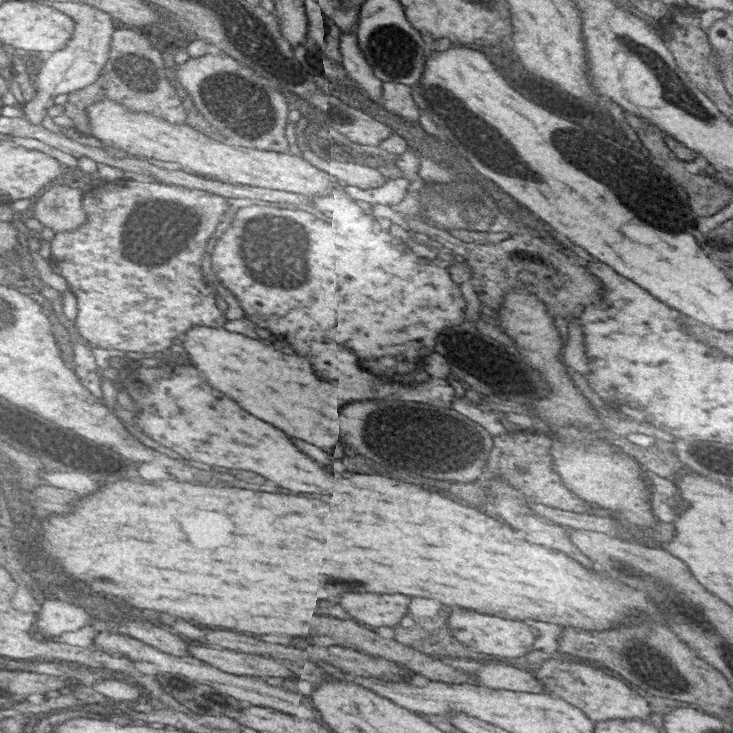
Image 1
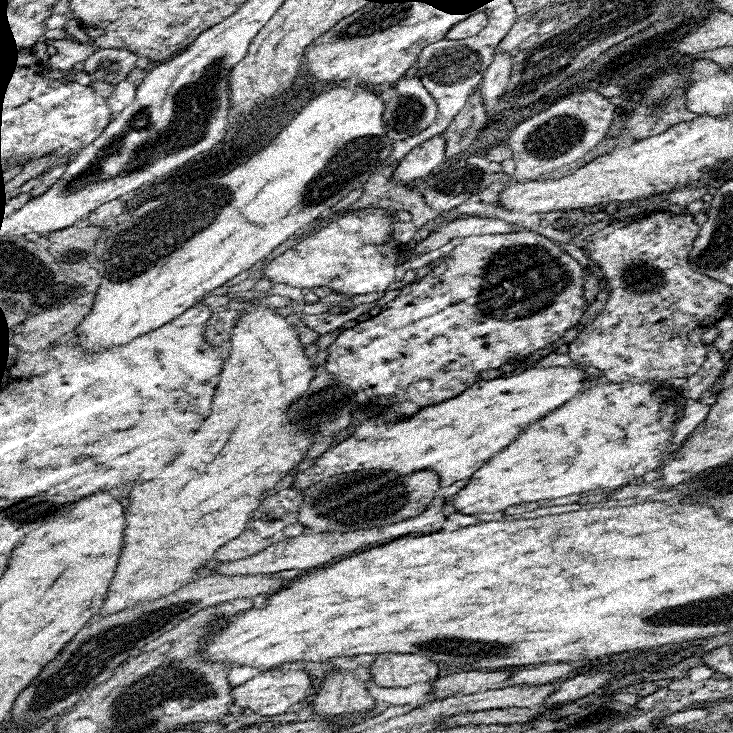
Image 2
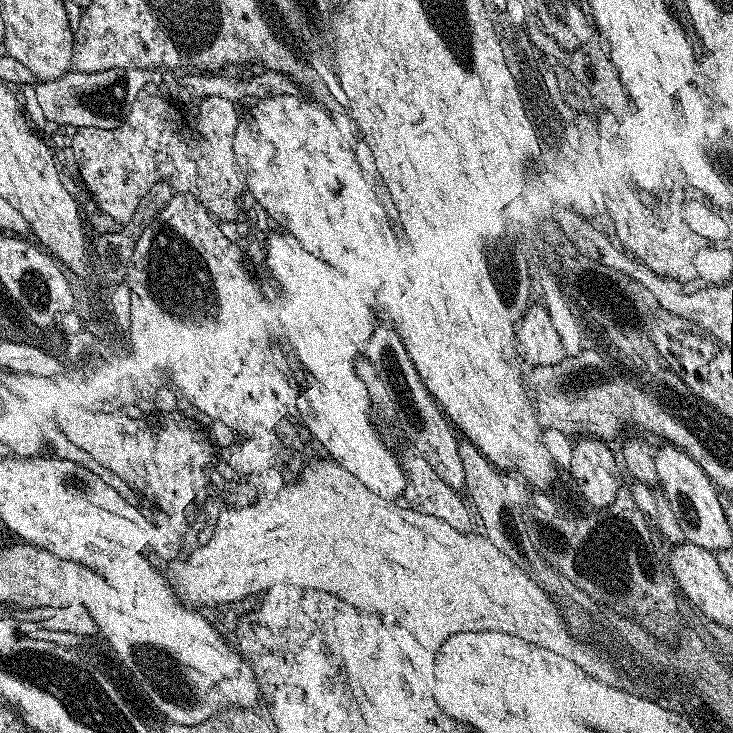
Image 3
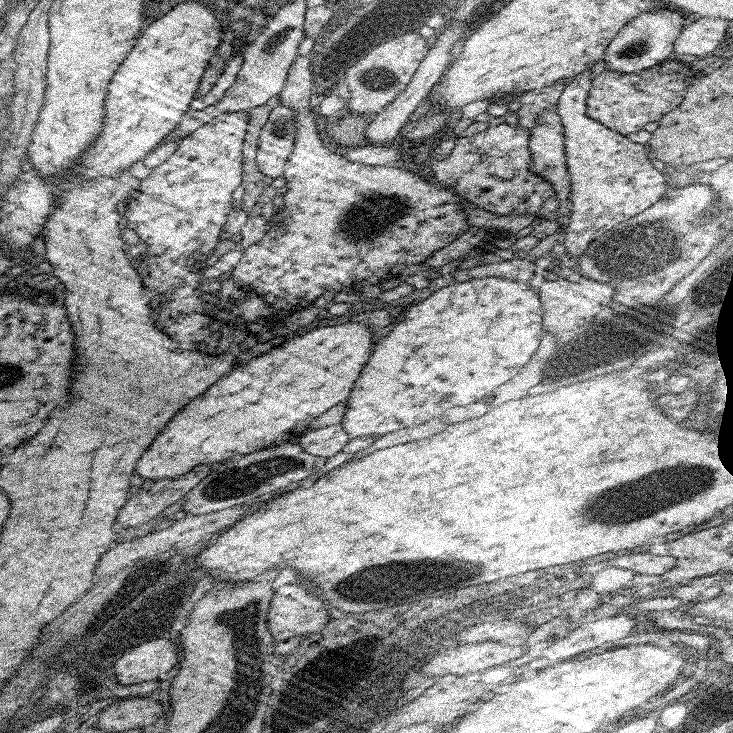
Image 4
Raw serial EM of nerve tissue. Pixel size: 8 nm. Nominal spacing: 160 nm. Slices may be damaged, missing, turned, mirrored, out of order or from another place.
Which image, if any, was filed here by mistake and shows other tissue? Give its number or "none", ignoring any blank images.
none

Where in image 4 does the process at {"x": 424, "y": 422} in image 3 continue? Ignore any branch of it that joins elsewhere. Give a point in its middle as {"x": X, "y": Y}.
{"x": 240, "y": 479}

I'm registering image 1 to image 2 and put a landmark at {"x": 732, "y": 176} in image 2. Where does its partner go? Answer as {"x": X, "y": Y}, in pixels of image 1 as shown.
{"x": 60, "y": 139}

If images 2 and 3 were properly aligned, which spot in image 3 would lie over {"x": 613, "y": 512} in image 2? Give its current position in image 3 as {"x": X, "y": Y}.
{"x": 381, "y": 143}

